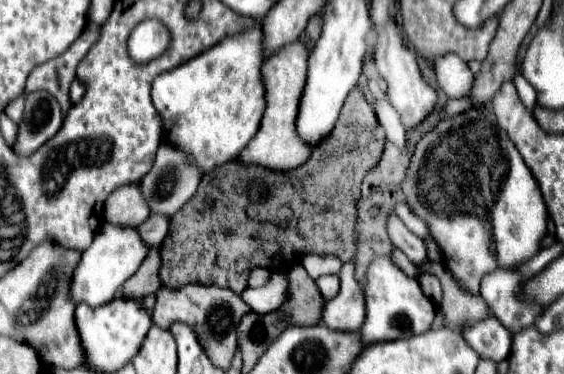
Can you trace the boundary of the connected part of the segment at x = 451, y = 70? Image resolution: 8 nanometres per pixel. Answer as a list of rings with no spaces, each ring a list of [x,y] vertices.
[[[453,52],[437,56],[437,60],[433,60],[433,70],[437,74],[439,88],[447,94],[447,98],[465,98],[469,94],[473,72],[461,56]]]

